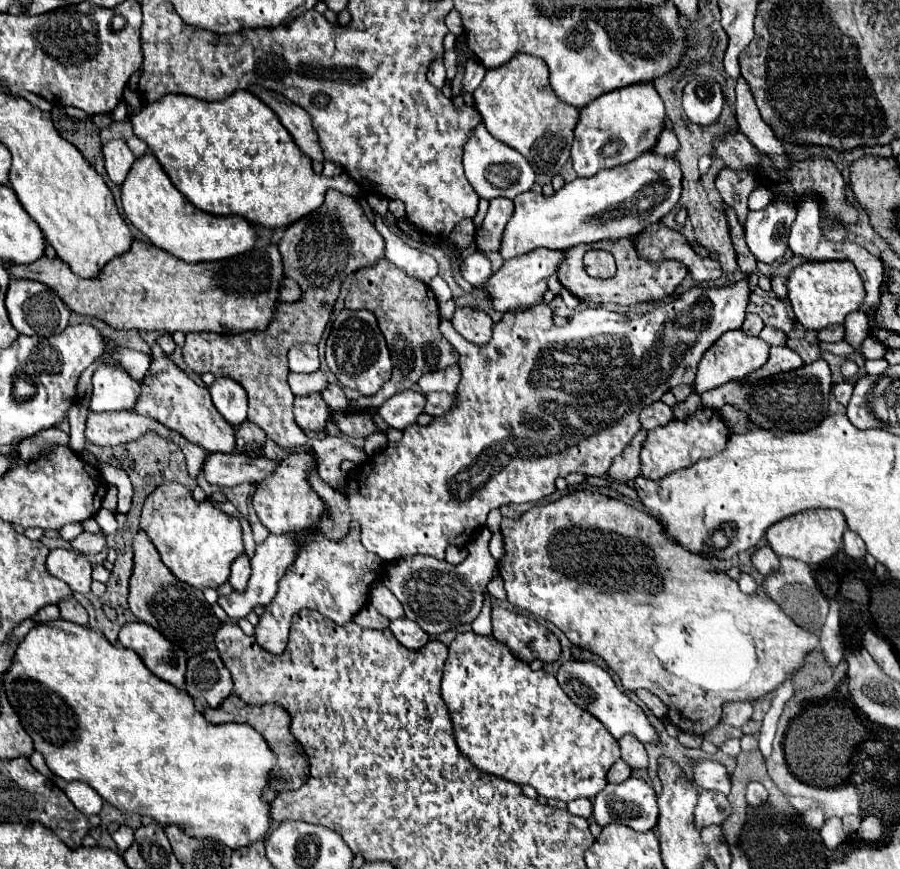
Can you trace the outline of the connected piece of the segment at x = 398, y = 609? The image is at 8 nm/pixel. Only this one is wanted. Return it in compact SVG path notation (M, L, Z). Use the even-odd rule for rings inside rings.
M382 583L374 585L374 589L372 589L372 593L370 593L370 605L372 605L374 609L378 609L378 611L380 611L384 617L388 617L390 621L404 617L404 609L402 609L400 601L398 601L396 595L394 595L390 589L386 589Z

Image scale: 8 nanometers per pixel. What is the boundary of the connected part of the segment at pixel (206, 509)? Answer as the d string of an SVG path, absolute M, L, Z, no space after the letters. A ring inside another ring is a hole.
M164 481L146 497L140 527L156 545L164 565L180 581L198 589L218 589L226 583L230 577L230 565L244 553L240 521L224 511L218 511L210 501L196 501L180 483Z

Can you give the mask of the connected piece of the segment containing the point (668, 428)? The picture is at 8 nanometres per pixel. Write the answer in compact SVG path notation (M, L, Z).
M702 407L696 413L688 415L686 419L672 419L668 425L658 427L654 431L648 431L646 441L642 443L640 461L642 461L642 477L658 481L676 469L692 467L696 461L712 457L720 453L730 437L730 429L724 423L720 411Z

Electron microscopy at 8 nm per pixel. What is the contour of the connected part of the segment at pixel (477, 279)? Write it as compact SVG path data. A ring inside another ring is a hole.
M474 251L474 253L470 253L468 257L464 257L460 271L462 271L462 277L464 277L472 287L476 287L476 289L480 289L480 287L486 283L486 279L492 275L490 261L488 261L488 257L486 257L484 253L480 253L480 251Z

